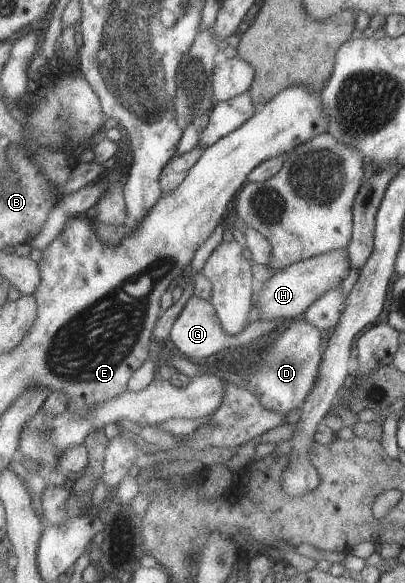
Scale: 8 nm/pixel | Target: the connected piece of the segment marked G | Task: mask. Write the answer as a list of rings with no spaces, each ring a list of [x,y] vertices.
[[[193,294],[185,302],[183,309],[181,309],[177,319],[173,322],[171,331],[169,331],[169,339],[183,355],[193,357],[194,362],[201,363],[203,357],[209,357],[209,355],[213,355],[213,353],[217,353],[221,351],[221,349],[251,345],[253,341],[257,341],[260,337],[265,337],[265,335],[273,331],[283,320],[285,319],[275,319],[275,321],[248,321],[238,334],[227,335],[227,333],[221,329],[219,319],[217,319],[217,315],[215,315],[211,303],[203,301],[203,299],[199,299],[199,297],[195,297]]]

